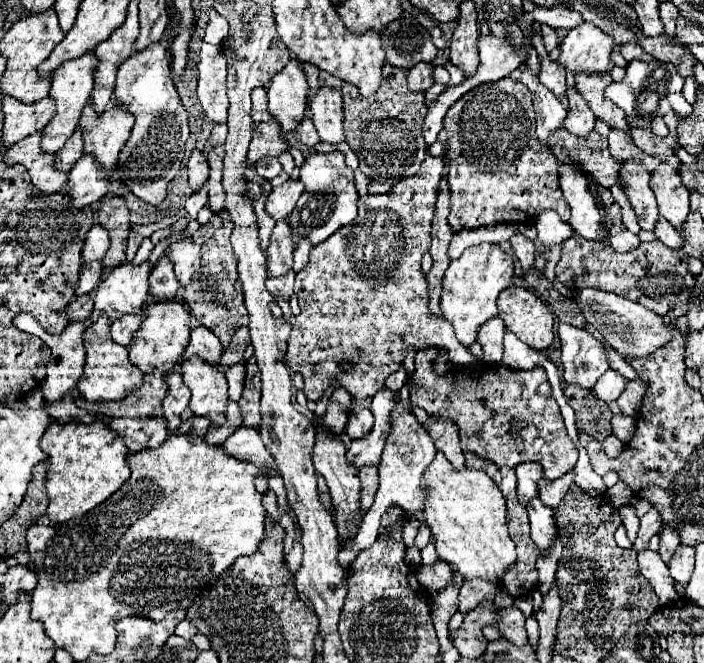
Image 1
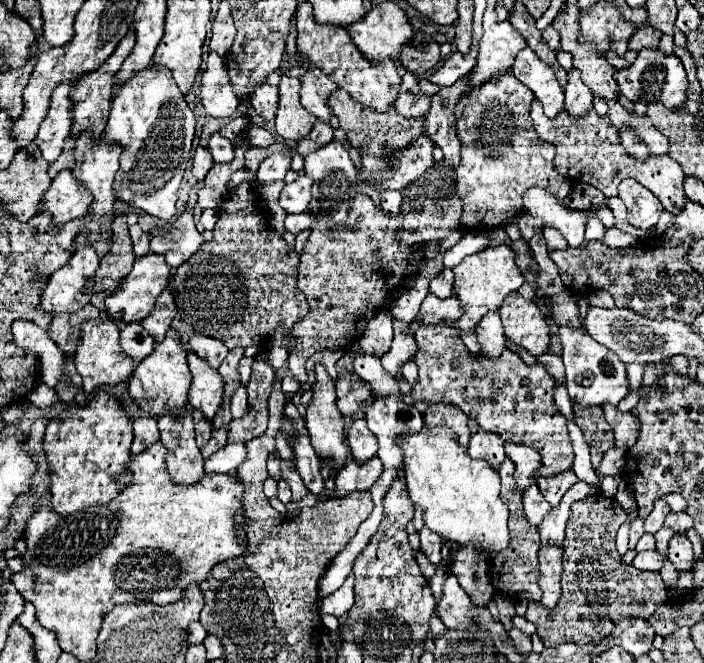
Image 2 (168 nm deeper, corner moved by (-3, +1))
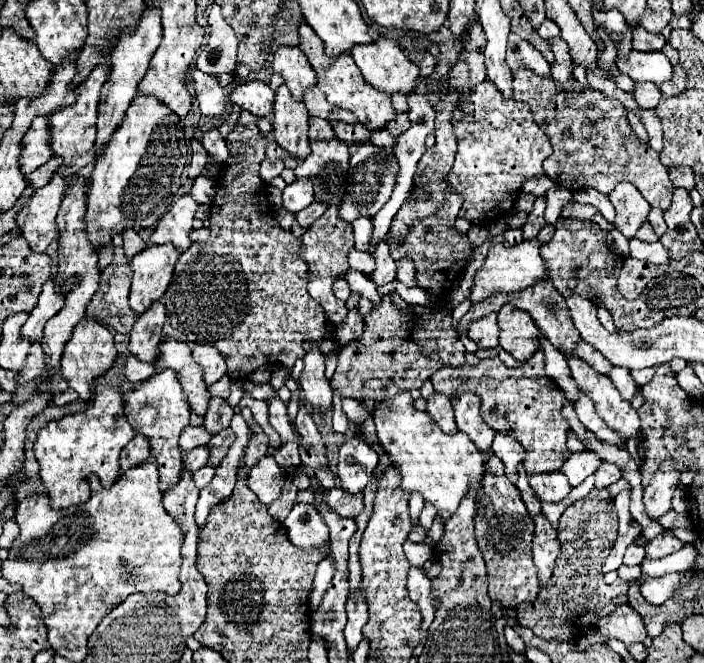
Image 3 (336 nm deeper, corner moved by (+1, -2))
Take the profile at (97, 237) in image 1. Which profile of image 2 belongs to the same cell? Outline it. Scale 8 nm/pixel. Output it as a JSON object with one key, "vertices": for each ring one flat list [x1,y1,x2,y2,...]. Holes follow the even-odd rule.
{"vertices":[[90,244,80,246,66,266,56,270,46,284,40,304,44,310,62,314,78,312,90,302,98,270,98,254]]}

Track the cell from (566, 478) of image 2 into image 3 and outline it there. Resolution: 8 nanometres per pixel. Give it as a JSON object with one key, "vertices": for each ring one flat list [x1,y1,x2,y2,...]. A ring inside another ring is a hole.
{"vertices":[[560,471,530,475,530,487,534,489,534,493,540,501,548,501,548,503,562,501,572,489,568,485,568,479]]}

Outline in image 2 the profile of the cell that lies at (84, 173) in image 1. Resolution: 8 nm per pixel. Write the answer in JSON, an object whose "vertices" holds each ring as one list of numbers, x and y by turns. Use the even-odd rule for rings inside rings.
{"vertices":[[62,170,52,180,52,186,46,190,42,204,42,210,52,212,54,224,66,224,88,212,88,206,92,204,92,194,82,182,76,180,72,170]]}

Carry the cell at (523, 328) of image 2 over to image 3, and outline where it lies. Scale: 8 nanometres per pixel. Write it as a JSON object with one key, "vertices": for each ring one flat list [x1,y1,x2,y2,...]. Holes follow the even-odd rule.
{"vertices":[[504,305,498,313,498,327,502,349,516,361,524,363,538,351,538,327,526,311]]}

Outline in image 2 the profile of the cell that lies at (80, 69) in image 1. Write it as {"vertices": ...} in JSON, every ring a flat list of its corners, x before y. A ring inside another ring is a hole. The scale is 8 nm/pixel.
{"vertices":[[66,80,52,90,48,114,34,138,34,142,42,152,42,158,48,162,54,162,60,156,64,142,72,130,74,102,70,98,70,88,72,88,72,80]]}

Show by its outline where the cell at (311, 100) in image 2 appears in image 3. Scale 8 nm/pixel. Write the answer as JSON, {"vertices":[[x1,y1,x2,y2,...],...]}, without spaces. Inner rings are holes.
{"vertices":[[278,47,272,59,272,69,288,85,294,99,302,101,304,89,316,85,314,69,298,47]]}

